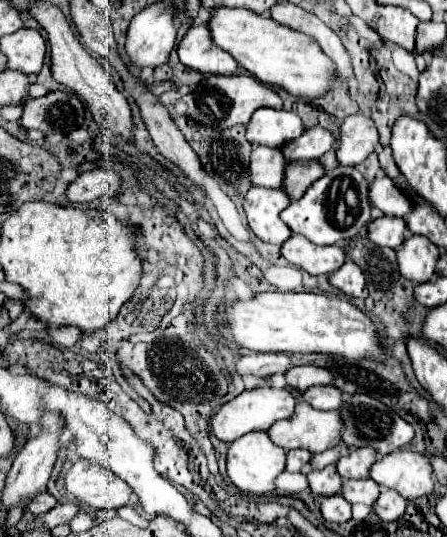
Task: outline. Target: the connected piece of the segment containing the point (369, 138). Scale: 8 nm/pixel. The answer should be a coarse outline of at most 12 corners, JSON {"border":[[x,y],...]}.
{"border":[[350,115],[340,127],[336,159],[362,163],[378,145],[372,119]]}

